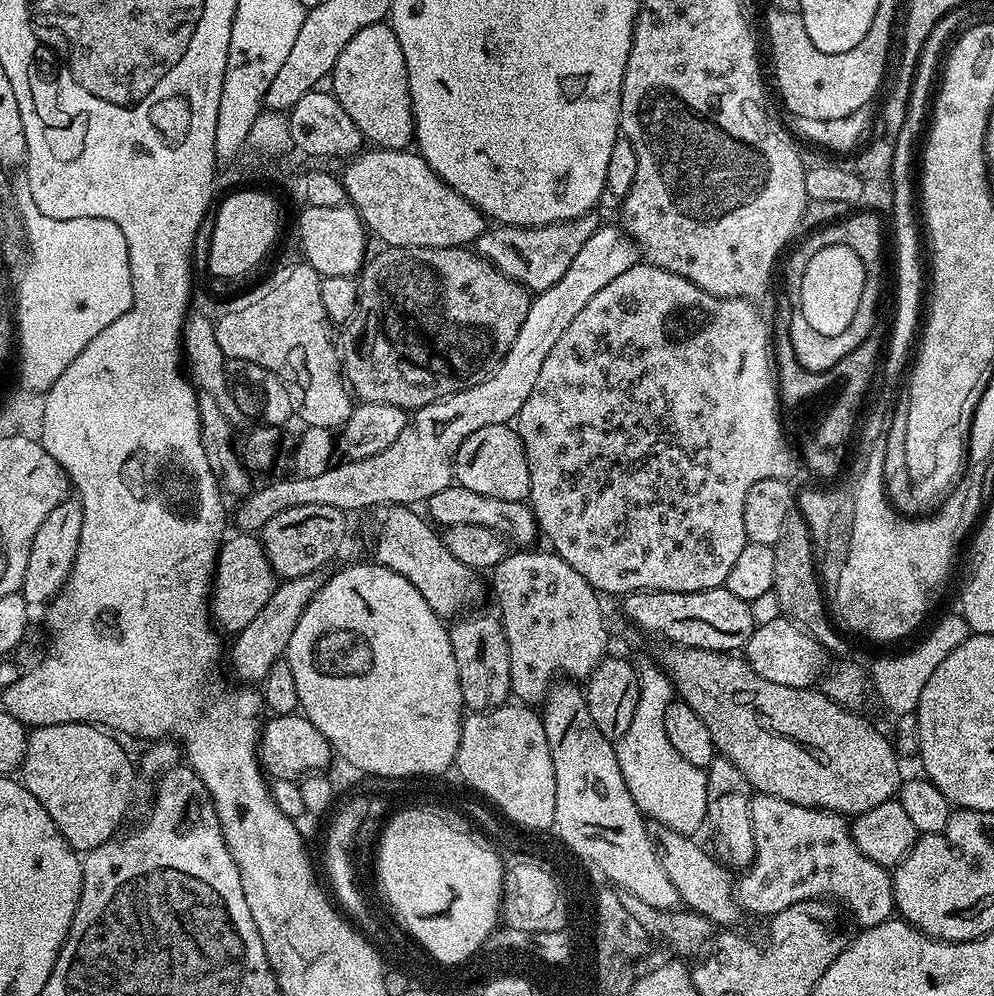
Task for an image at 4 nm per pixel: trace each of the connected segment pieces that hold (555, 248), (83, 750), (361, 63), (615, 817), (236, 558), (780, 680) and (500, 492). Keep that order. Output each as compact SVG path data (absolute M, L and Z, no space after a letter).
M595 215L579 216L576 220L562 224L543 224L537 228L501 227L500 232L485 230L474 242L474 248L502 274L517 280L529 293L545 292L574 262L574 254L586 246L586 238L594 235L598 227Z
M95 724L42 726L28 732L22 783L42 802L69 846L80 854L117 835L116 827L123 822L132 800L132 783L138 772L134 760L115 739L119 740Z
M381 22L358 30L338 54L330 73L330 91L350 114L354 126L369 145L390 150L404 150L413 143L416 127L412 121L412 99L408 89L406 58L391 23Z
M556 682L548 689L548 695L542 701L542 719L544 729L546 730L546 742L550 746L550 758L554 762L554 782L556 783L556 797L554 798L554 818L553 825L556 825L561 832L564 833L564 838L568 843L584 856L590 858L590 863L596 867L596 872L599 875L604 875L609 885L615 886L623 893L629 892L629 897L641 900L644 904L649 904L651 908L657 910L672 910L681 903L678 890L674 888L674 882L670 882L670 878L666 876L666 870L662 870L662 862L656 853L656 846L652 843L652 839L648 836L648 827L645 817L640 811L640 807L632 801L630 790L626 786L626 782L622 778L622 770L618 766L618 758L616 757L616 744L613 741L607 740L602 734L602 730L598 730L598 726L594 726L594 718L590 718L590 706L584 697L584 688L576 682Z
M241 531L235 535L229 535L220 545L220 552L216 556L214 583L210 589L210 615L229 634L238 633L250 622L254 622L254 614L258 614L258 610L270 602L270 594L274 594L278 583L276 571L264 553L261 537Z
M783 614L774 622L756 625L752 637L744 644L742 655L766 682L791 688L812 688L815 680L817 683L823 677L830 660L817 637Z
M499 424L474 430L474 434L470 434L470 438L466 438L458 450L454 480L455 483L466 486L466 490L486 494L486 498L527 501L530 494L530 470L522 438L515 427Z

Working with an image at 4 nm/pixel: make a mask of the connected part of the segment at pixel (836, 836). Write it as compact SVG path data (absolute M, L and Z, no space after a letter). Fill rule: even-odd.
M756 794L752 798L752 829L756 857L752 859L752 863L741 875L745 876L741 880L739 878L734 888L741 909L747 913L757 912L758 915L764 916L763 918L771 918L777 912L786 910L786 906L794 906L803 900L835 898L845 909L848 907L852 911L852 916L860 923L861 929L873 928L893 919L896 899L892 893L889 869L866 858L866 854L858 850L849 821L839 812L824 812L820 808L807 808L794 802L786 802L777 796Z

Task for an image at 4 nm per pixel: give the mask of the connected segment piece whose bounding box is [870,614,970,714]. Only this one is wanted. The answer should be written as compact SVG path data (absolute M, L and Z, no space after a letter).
M944 616L933 626L932 633L921 644L914 645L909 652L904 652L901 656L878 657L872 668L870 667L870 684L875 695L876 692L880 695L881 702L892 711L892 714L915 712L922 698L922 690L926 682L930 682L930 674L934 674L934 670L940 665L942 658L946 658L946 654L962 646L962 642L969 634L970 629L963 616Z

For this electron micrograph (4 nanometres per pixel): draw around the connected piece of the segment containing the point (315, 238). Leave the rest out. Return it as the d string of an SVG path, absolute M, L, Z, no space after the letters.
M343 203L336 206L308 206L304 210L300 216L300 248L304 251L303 259L321 277L355 277L366 263L366 227L355 208Z

